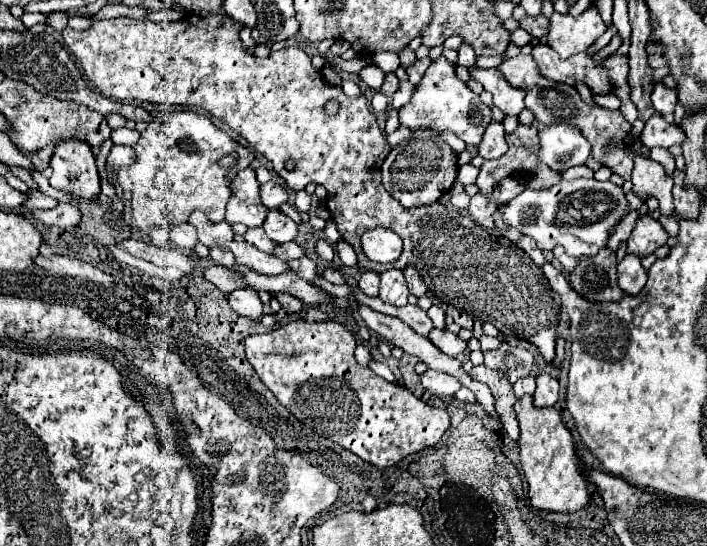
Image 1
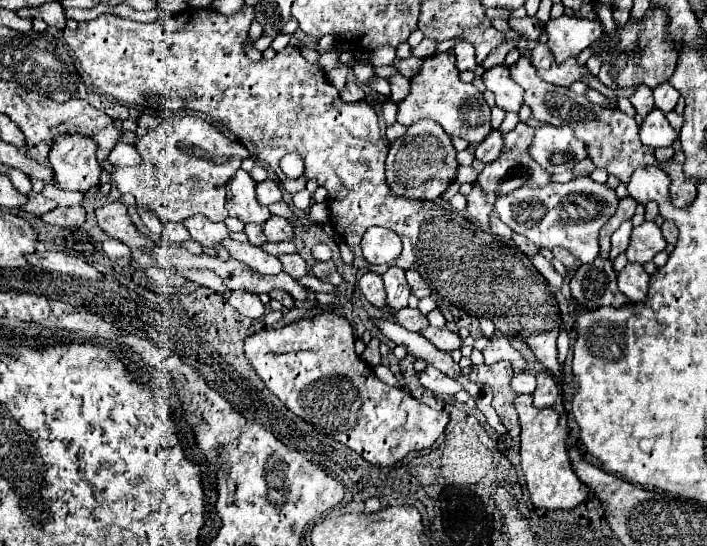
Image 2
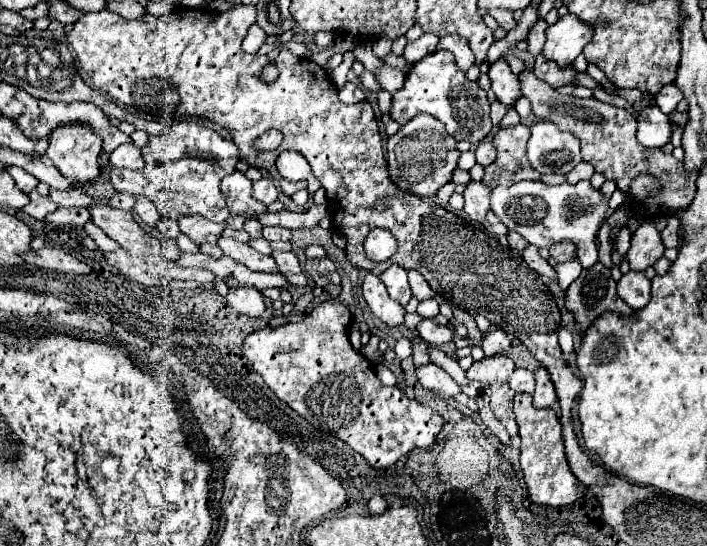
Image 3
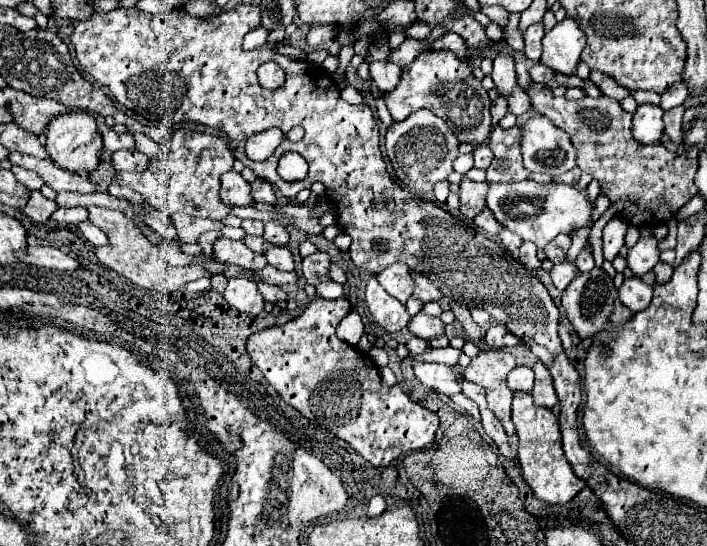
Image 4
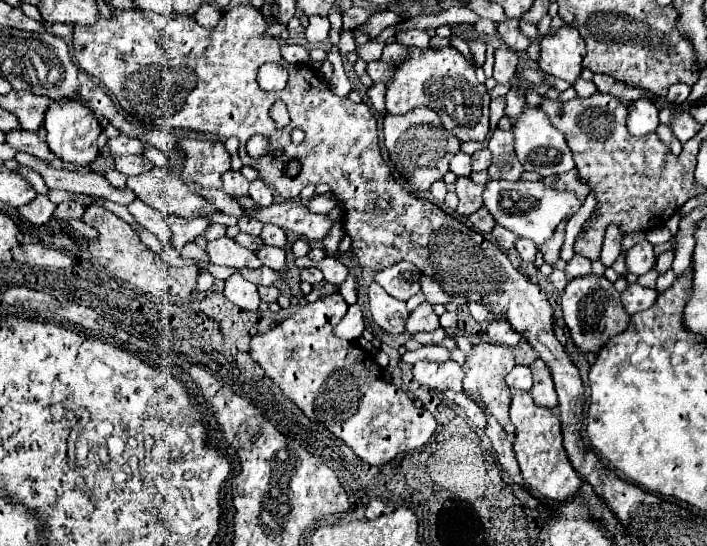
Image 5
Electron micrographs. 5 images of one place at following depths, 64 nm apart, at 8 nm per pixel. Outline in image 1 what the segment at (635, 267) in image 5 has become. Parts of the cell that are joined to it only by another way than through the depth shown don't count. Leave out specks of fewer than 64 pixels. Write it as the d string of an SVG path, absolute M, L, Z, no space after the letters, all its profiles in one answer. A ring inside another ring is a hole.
M646 214L636 222L628 238L628 254L646 258L648 254L654 254L660 246L664 246L666 240L668 240L668 234L662 228L662 224Z

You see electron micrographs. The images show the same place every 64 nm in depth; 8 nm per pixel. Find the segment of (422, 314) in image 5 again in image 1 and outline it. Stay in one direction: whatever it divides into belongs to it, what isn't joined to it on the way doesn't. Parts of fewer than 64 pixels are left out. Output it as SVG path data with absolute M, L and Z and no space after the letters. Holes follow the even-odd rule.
M432 328L430 334L428 334L428 338L430 338L430 342L432 342L436 348L440 348L440 350L442 350L444 354L448 354L448 356L458 356L458 354L462 354L462 352L468 348L468 344L466 344L458 334L452 334L452 332L448 332L448 330Z

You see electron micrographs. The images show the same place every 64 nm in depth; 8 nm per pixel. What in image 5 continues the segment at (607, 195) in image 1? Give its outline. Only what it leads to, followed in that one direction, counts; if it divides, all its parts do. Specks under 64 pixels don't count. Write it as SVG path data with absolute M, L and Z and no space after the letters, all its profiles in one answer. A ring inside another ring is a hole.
M490 180L484 190L484 206L500 226L512 230L520 238L530 238L536 246L540 246L554 234L560 220L570 218L582 206L582 202L576 200L572 192L558 192L544 182ZM576 254L576 256L568 262L568 266L566 266L566 278L568 278L568 280L574 280L574 278L580 278L580 276L588 276L588 274L592 272L590 266L592 266L592 262L590 262L588 258Z

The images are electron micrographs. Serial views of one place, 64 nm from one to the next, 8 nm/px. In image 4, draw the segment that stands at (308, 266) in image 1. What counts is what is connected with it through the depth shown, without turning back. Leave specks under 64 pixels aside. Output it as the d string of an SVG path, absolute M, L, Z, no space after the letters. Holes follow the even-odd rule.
M270 246L266 252L264 252L264 258L268 264L272 264L274 268L278 270L284 270L284 272L292 272L294 270L294 260L292 260L292 254L288 248L280 248L280 246Z

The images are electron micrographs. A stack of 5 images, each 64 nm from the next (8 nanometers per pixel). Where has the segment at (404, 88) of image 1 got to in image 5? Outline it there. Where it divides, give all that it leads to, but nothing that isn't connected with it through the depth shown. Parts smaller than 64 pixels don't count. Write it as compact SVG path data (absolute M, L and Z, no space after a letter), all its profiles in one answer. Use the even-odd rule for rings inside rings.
M374 60L374 62L368 62L366 72L368 72L368 76L370 76L372 80L388 82L388 80L392 78L392 74L394 74L392 68L394 68L392 64L386 64L386 62L382 62L382 60Z

